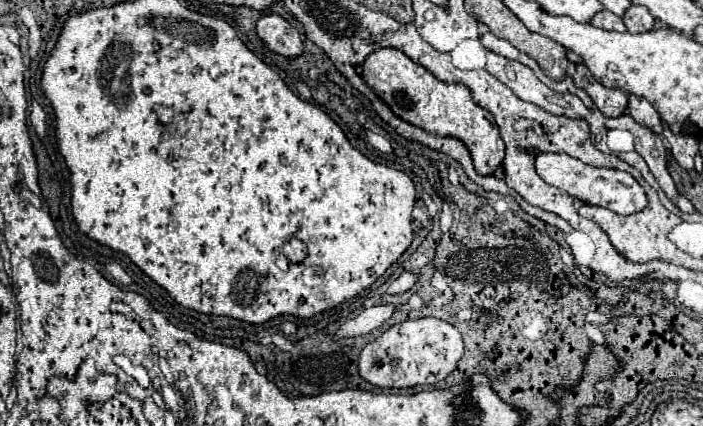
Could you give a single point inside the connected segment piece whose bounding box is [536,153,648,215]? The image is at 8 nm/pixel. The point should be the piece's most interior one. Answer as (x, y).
(618, 191)

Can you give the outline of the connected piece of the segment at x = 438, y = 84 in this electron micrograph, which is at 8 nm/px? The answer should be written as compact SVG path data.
M378 49L364 61L364 81L390 105L390 109L404 121L440 135L460 139L474 161L474 169L482 175L494 175L504 161L504 141L498 125L490 119L490 113L472 101L472 93L462 83L444 83L436 79L426 67L412 61L400 49Z

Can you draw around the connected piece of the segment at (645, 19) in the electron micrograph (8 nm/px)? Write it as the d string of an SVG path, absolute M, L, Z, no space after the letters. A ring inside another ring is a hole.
M640 5L628 7L622 19L630 33L646 33L654 27L654 17L650 15L650 11L646 7L640 7Z

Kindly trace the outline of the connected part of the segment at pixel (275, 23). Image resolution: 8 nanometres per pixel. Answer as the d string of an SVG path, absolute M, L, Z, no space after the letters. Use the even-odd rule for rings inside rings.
M264 15L256 21L256 33L264 45L282 57L302 55L302 39L296 27L292 27L282 15Z

